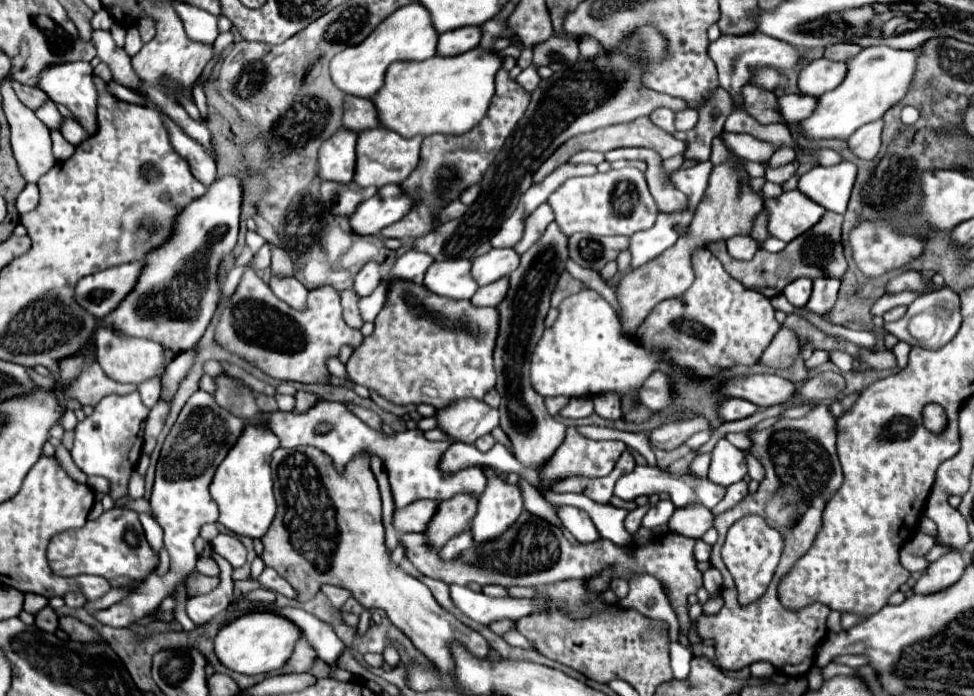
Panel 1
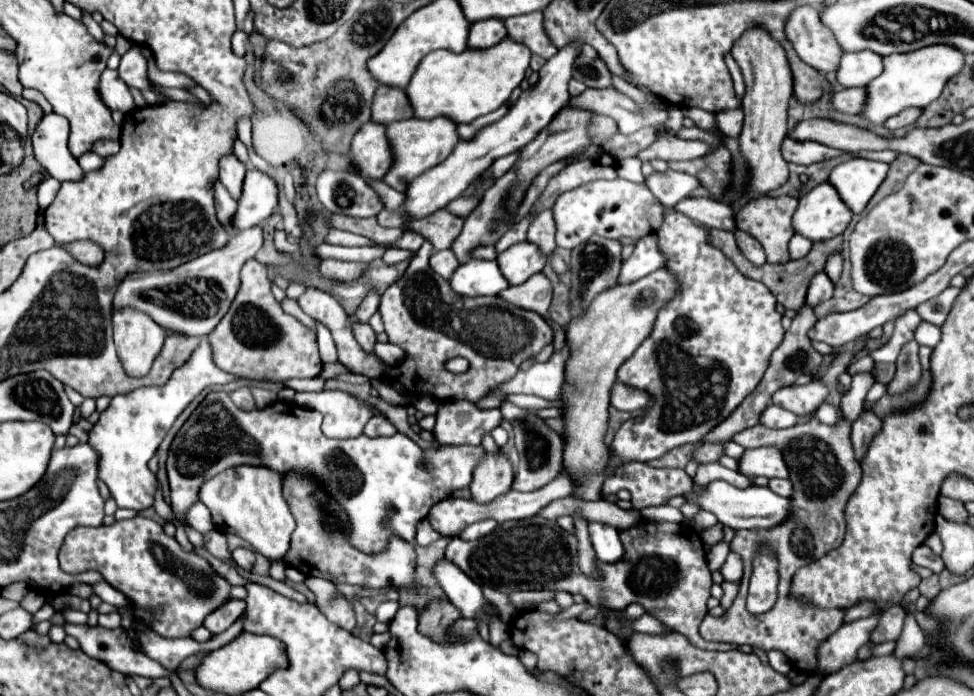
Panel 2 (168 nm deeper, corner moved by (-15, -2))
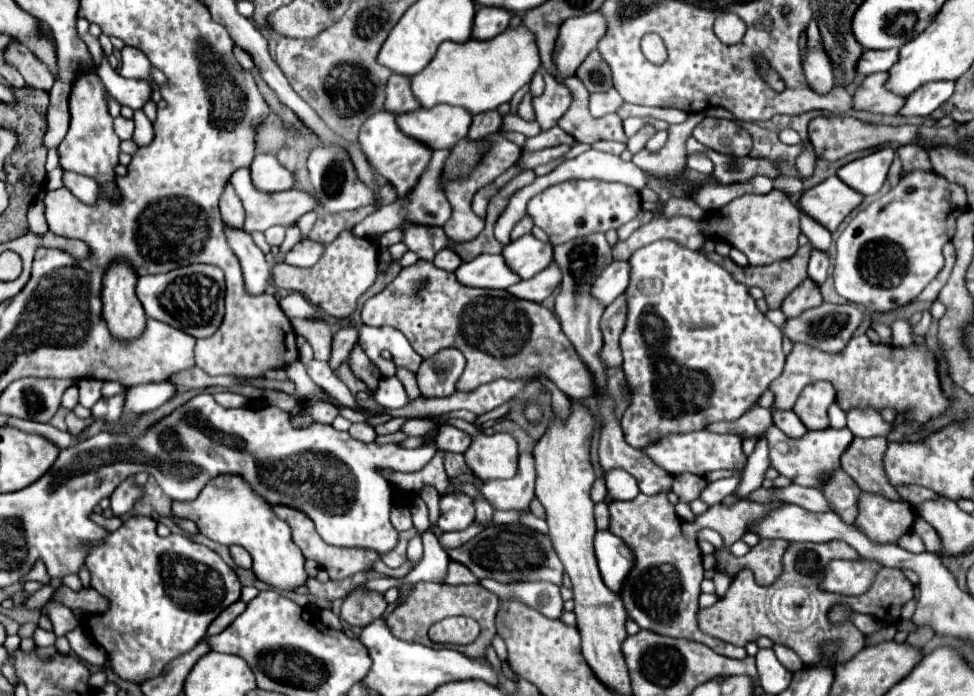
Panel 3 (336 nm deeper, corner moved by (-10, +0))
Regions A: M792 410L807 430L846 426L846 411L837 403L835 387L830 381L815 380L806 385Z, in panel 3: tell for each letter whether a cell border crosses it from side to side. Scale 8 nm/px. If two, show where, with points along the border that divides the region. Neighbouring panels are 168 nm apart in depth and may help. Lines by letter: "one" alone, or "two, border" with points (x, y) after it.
A: two, border (835, 400), (827, 408), (827, 418), (830, 425)

